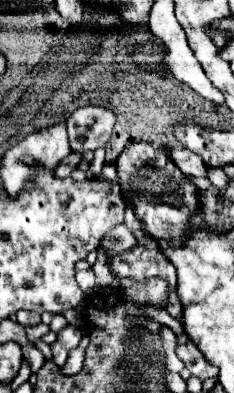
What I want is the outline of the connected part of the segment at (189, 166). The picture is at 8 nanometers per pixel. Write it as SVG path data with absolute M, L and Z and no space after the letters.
M172 148L170 158L176 162L176 166L182 168L184 174L192 174L196 178L208 174L208 166L204 164L204 160L200 160L200 156L196 156L196 152L188 148Z

